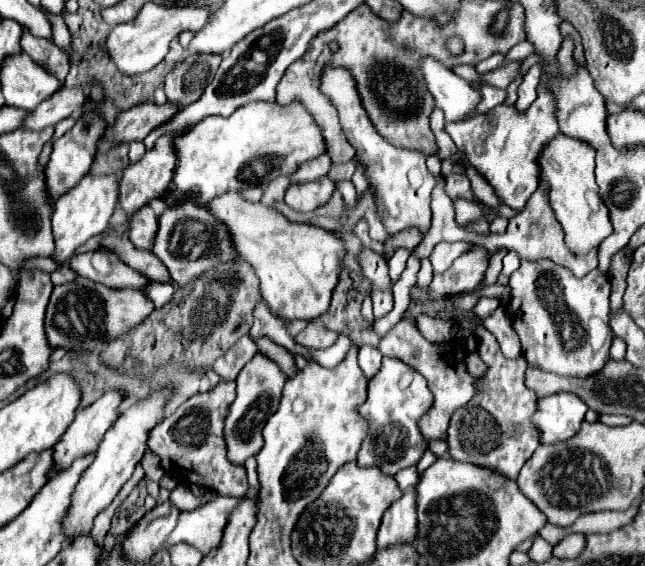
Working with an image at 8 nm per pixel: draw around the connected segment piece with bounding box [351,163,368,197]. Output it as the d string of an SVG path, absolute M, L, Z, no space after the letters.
M357 163L357 169L351 179L351 181L354 183L354 186L356 187L357 191L357 197L360 197L366 187L368 187L367 180L365 178L364 172L365 172L365 167L362 163Z

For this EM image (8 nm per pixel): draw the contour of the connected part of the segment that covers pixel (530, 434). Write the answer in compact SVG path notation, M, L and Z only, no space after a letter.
M484 327L476 331L478 353L486 363L486 373L476 379L476 395L470 403L452 415L448 425L448 455L450 459L480 465L496 471L502 477L516 479L524 461L536 451L538 437L530 425L530 415L536 405L536 393L524 385L526 359L506 359L498 341Z

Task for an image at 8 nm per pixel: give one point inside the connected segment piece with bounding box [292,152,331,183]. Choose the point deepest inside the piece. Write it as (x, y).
(320, 166)

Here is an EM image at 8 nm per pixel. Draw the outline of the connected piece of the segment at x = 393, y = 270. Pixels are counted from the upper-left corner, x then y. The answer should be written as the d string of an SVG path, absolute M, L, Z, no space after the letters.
M394 255L394 257L390 259L388 267L390 267L390 277L392 277L394 281L398 281L400 273L402 273L404 267L406 267L406 255Z

